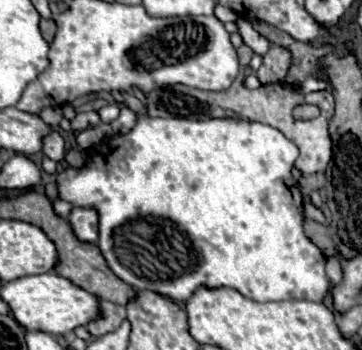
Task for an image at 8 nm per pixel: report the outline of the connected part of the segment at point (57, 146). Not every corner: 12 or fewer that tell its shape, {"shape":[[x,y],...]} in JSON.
{"shape":[[56,131],[44,139],[44,155],[62,161],[66,155],[62,137]]}

